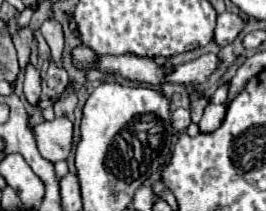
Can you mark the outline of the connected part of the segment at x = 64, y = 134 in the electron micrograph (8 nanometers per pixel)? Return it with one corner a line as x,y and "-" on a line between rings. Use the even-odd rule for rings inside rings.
60,117
36,125
34,135
38,141
38,151
44,159
52,163
68,159
68,153
72,149
72,135
74,135
74,125
68,117

